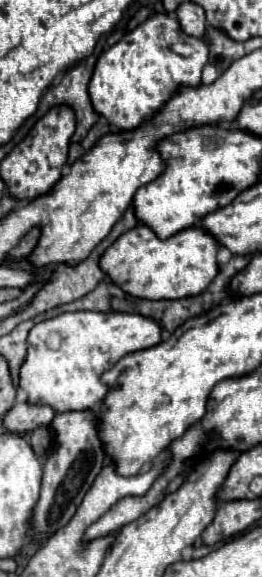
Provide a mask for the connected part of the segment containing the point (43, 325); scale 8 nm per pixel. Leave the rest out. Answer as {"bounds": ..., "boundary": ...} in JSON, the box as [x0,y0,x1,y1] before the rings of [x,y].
{"bounds":[19,312,161,412],"boundary":[[[67,312],[55,318],[43,320],[29,332],[27,338],[27,354],[25,362],[19,370],[19,388],[27,392],[29,404],[45,404],[53,406],[57,412],[69,410],[95,410],[107,394],[107,388],[101,384],[101,374],[117,364],[117,360],[125,354],[145,350],[149,346],[157,346],[161,342],[161,326],[139,314],[103,314],[103,312]]]}

